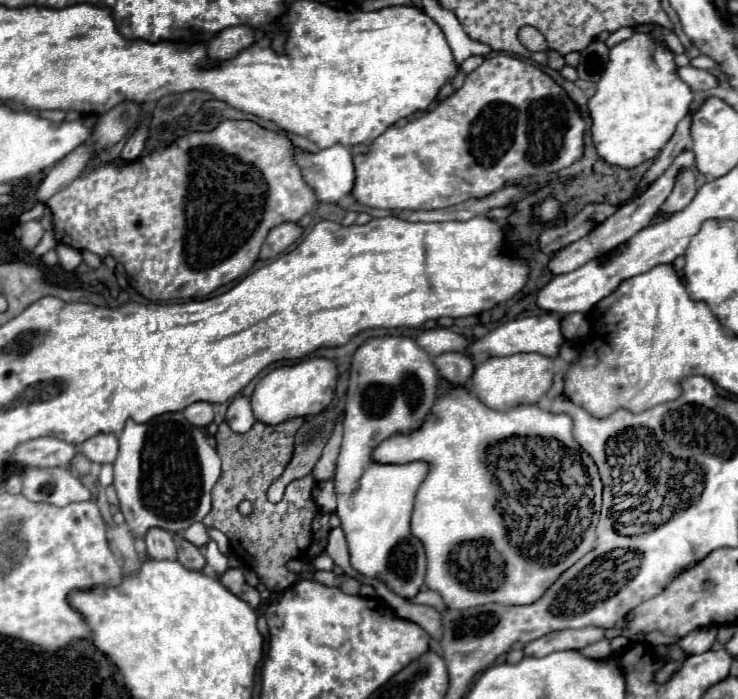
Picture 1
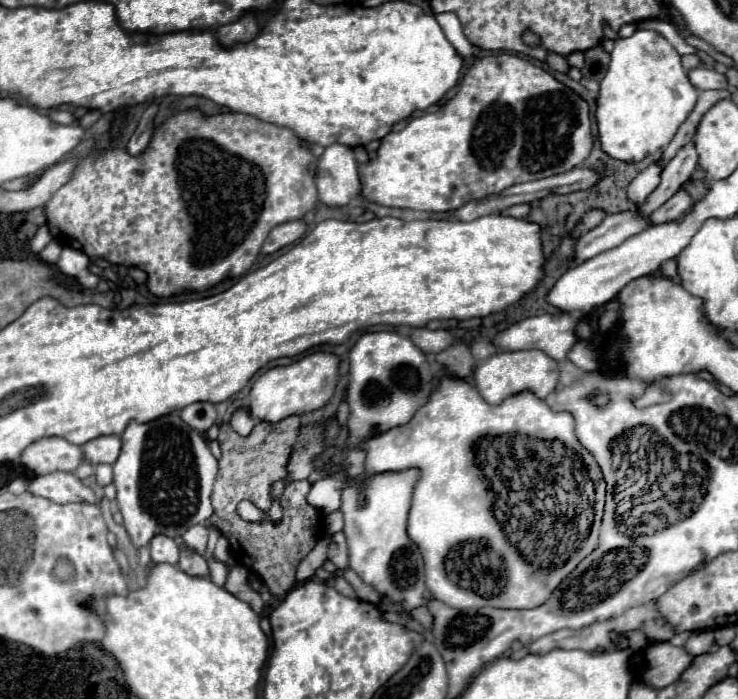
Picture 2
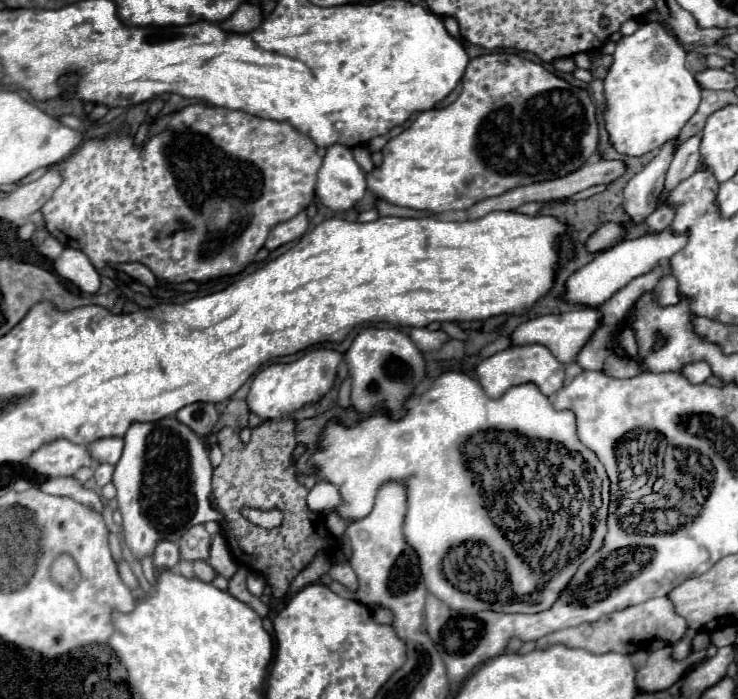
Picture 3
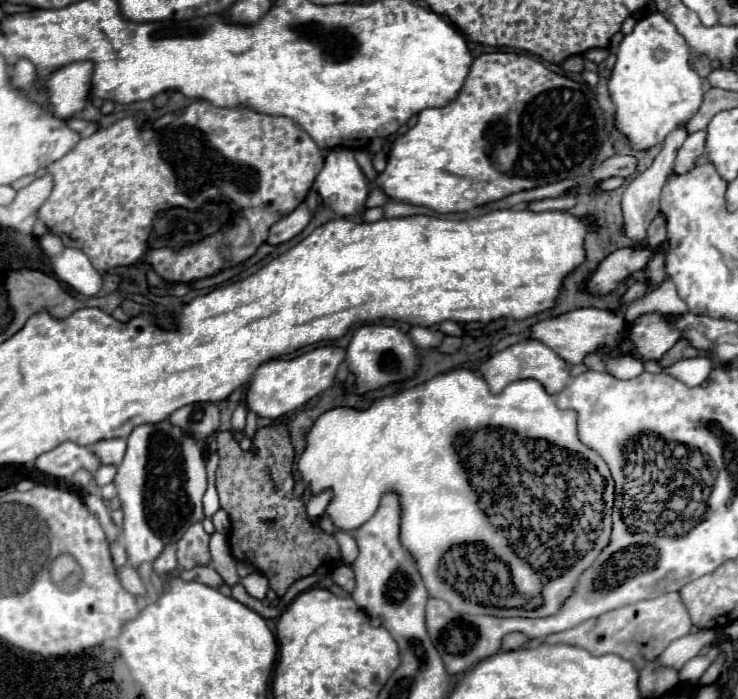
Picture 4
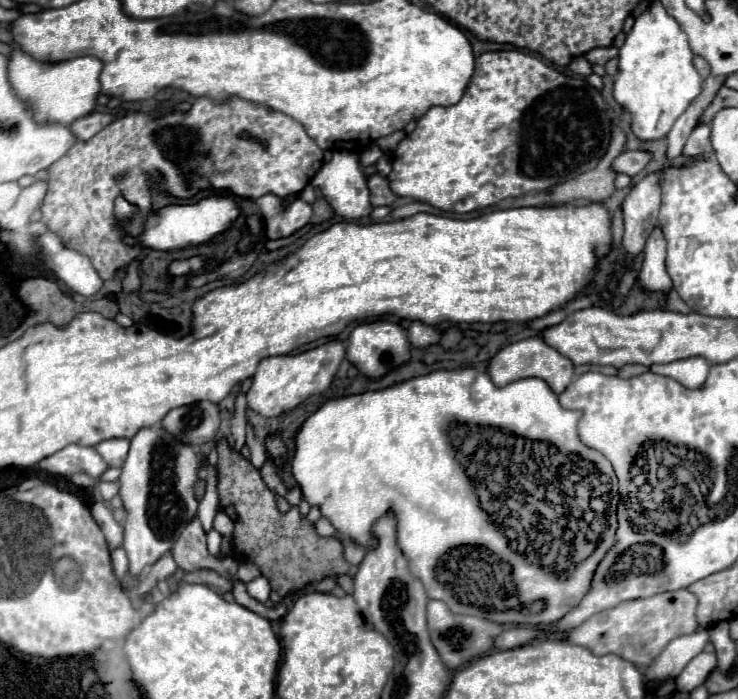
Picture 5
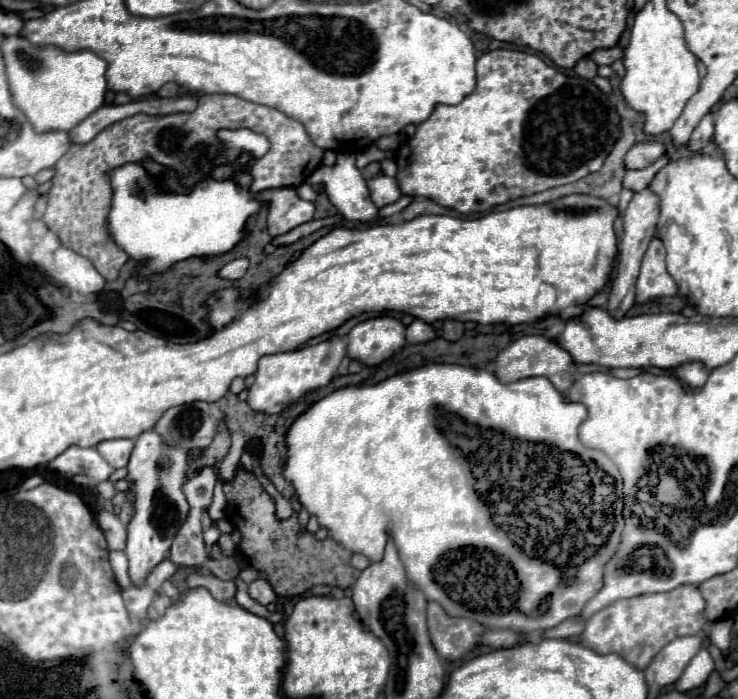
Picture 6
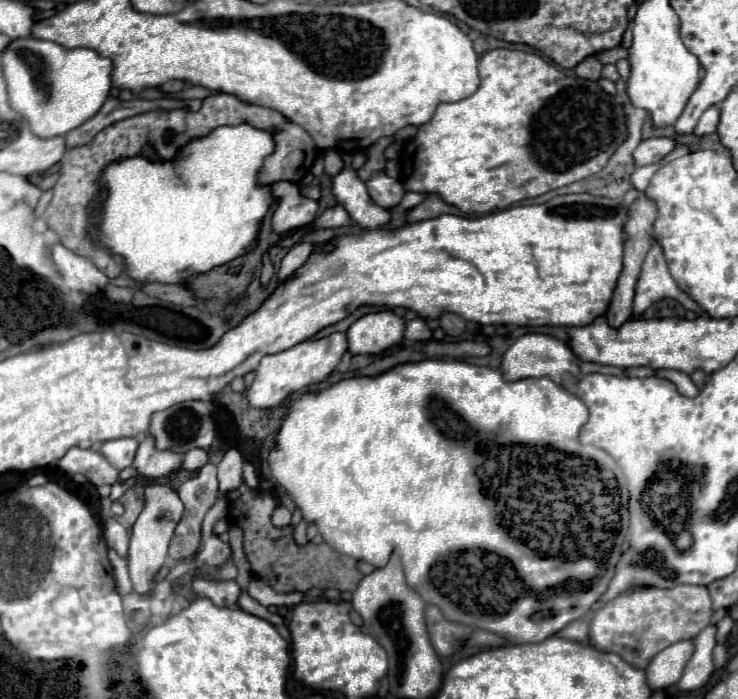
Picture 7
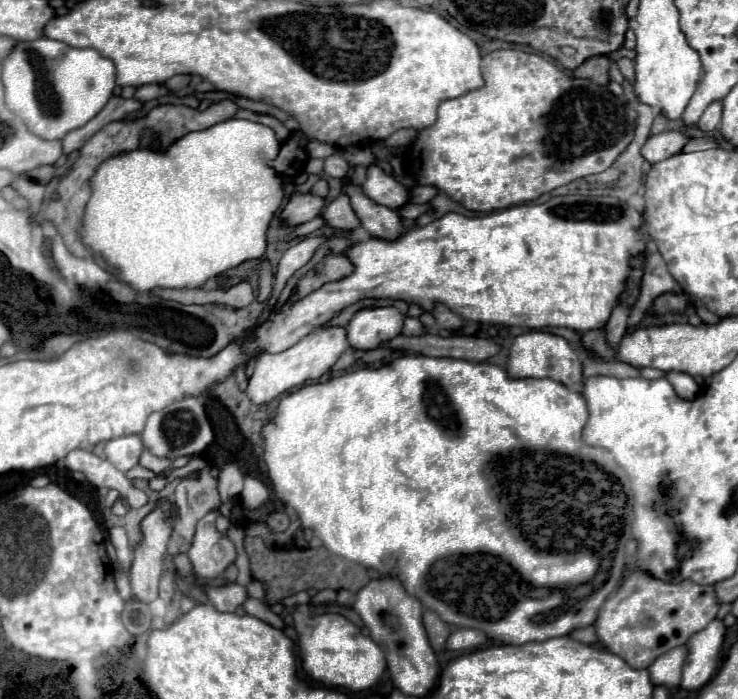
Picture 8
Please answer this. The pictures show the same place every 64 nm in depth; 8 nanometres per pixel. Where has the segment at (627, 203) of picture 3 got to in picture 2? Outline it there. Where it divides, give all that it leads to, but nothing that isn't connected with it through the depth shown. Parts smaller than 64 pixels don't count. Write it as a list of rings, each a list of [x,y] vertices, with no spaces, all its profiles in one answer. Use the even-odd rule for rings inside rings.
[[[652,164],[652,166],[648,166],[646,170],[642,170],[642,172],[630,182],[630,186],[628,186],[628,198],[632,200],[632,204],[640,206],[640,204],[646,200],[646,196],[658,186],[658,182],[660,182],[660,172],[662,172],[662,168],[660,168],[658,164]]]

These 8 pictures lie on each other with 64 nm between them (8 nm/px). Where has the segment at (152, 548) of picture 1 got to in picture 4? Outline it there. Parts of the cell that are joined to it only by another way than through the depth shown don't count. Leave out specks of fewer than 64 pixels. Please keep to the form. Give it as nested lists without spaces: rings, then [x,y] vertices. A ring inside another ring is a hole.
[[[170,544],[170,548],[164,548],[158,556],[158,560],[154,560],[154,570],[156,574],[168,574],[178,566],[176,562],[176,544]]]

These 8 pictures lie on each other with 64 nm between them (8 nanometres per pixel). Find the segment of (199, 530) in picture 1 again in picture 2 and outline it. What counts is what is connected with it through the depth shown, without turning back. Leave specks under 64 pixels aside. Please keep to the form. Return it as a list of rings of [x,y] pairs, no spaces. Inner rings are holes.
[[[202,524],[192,526],[192,528],[186,530],[186,534],[182,536],[182,542],[184,542],[190,550],[194,550],[194,552],[198,552],[198,554],[204,554],[206,542],[208,542],[208,530],[206,530],[206,526],[202,526]]]

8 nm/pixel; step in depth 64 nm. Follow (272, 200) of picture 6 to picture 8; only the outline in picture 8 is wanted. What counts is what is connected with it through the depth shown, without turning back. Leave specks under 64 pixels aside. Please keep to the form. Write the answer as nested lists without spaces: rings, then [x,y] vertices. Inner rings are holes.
[[[294,192],[288,204],[284,206],[280,220],[284,226],[298,226],[298,224],[304,224],[316,218],[322,212],[322,206],[324,206],[324,200],[318,196]]]

